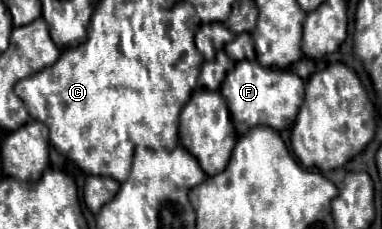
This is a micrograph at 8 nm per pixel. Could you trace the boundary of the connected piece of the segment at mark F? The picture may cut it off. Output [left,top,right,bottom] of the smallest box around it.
[221,61,305,135]

